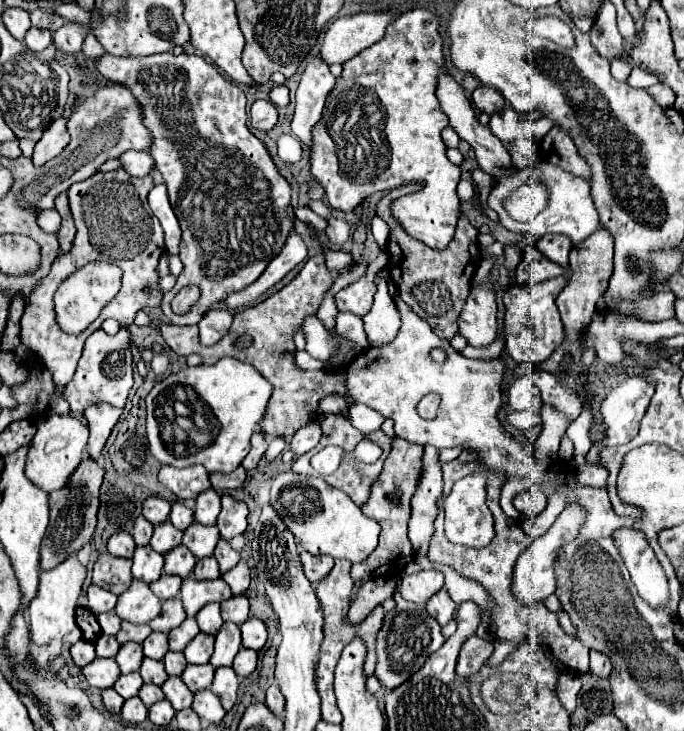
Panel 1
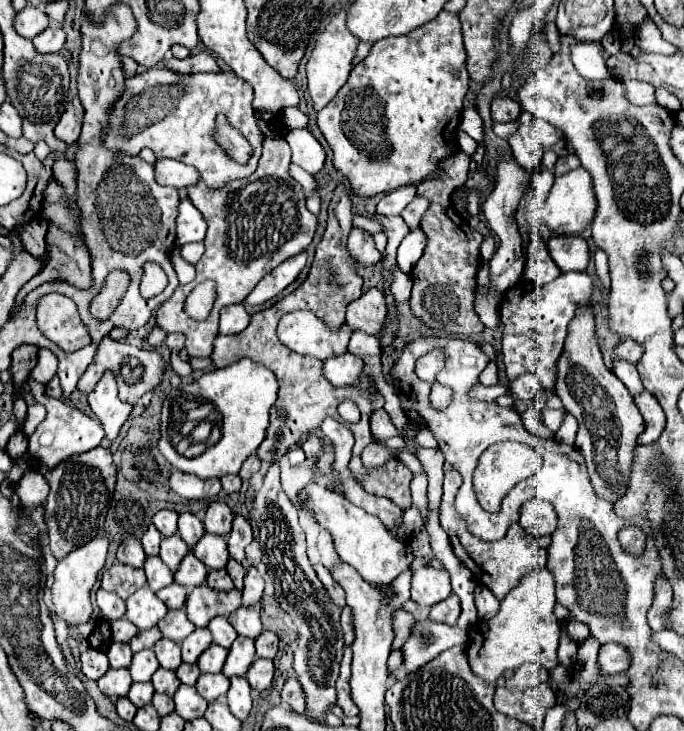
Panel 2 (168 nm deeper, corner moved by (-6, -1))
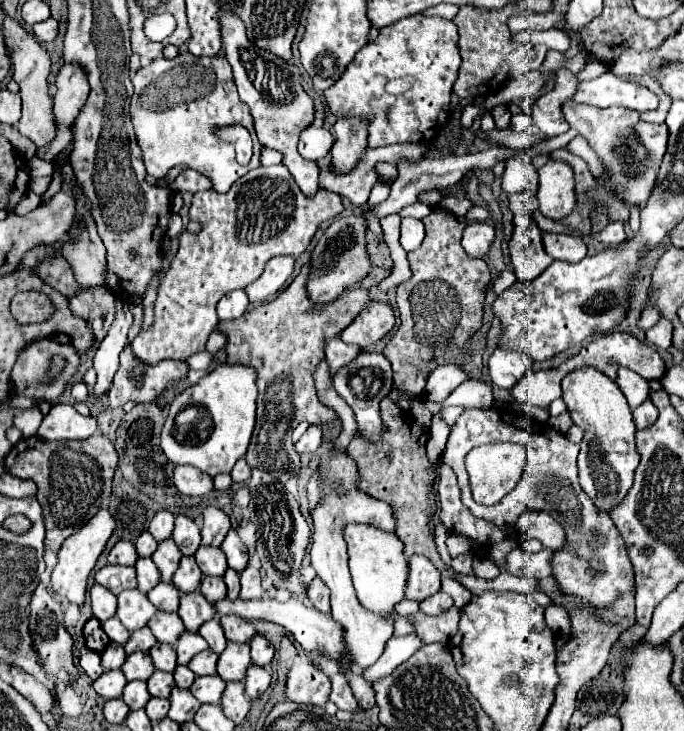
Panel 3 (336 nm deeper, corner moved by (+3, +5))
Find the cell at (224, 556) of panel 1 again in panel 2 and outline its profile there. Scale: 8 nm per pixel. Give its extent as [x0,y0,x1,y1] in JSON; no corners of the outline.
[227,559,245,589]

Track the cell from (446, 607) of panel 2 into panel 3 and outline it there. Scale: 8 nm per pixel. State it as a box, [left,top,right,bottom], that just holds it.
[420,591,454,615]

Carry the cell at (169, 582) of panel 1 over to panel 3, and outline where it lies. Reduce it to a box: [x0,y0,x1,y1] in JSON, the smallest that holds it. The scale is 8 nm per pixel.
[148,583,180,613]

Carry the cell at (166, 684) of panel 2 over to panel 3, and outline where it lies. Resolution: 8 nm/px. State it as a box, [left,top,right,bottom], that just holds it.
[148,671,174,699]

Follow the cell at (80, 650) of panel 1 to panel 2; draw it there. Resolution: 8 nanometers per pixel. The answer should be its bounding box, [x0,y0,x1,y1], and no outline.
[81,647,109,681]

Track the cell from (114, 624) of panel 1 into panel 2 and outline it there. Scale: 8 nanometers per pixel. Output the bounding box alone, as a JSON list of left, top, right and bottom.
[111,617,137,643]

